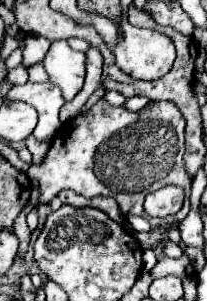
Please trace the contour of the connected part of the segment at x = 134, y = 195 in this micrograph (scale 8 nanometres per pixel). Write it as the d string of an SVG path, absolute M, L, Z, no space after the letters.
M103 100L97 102L91 110L85 114L65 122L61 130L53 136L51 148L45 154L45 158L39 164L31 164L27 170L27 176L41 186L41 196L39 200L49 204L51 198L55 198L61 190L73 190L85 198L115 198L117 204L121 206L121 214L125 216L143 216L143 200L145 194L151 194L153 190L159 190L161 186L181 186L185 190L185 204L181 210L181 216L189 212L189 188L191 188L191 178L185 172L183 164L183 130L185 130L185 120L181 112L175 108L173 102L151 102L139 112L127 112L125 108L115 108L105 104Z

